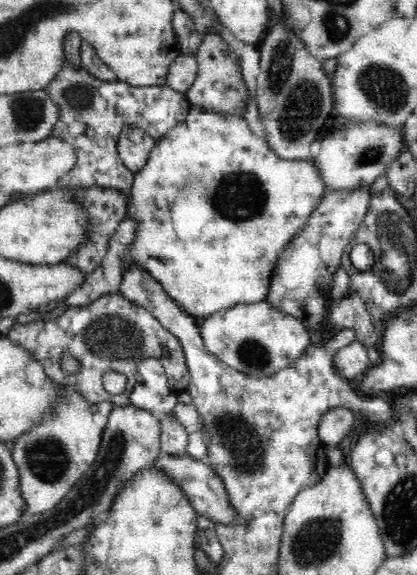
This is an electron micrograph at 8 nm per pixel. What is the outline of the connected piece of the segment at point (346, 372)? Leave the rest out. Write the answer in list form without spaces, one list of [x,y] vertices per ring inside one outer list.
[[[357,339],[334,354],[333,364],[337,370],[336,374],[347,380],[361,376],[372,366],[367,347]]]

